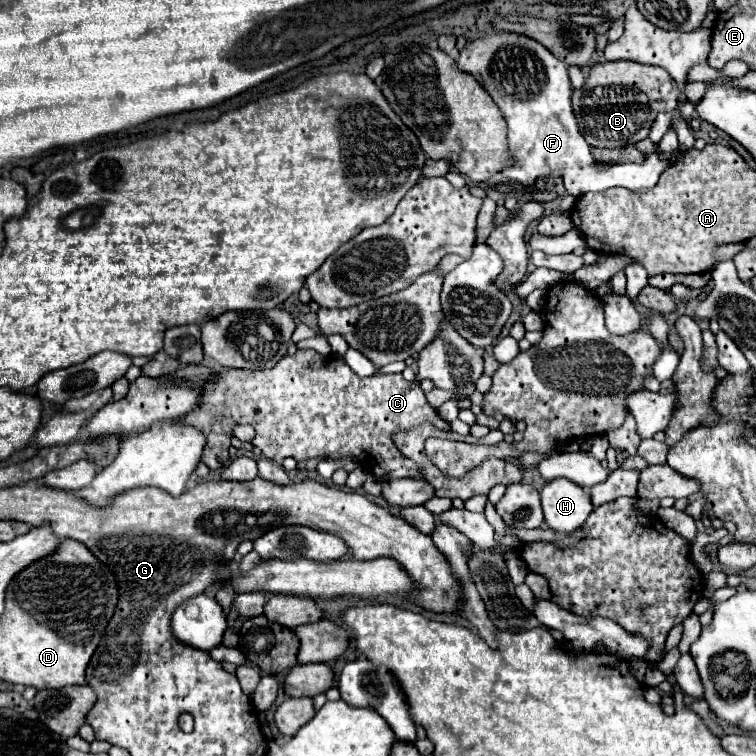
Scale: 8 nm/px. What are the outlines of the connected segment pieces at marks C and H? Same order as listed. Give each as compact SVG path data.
M298 350L294 356L284 356L274 368L270 370L220 370L220 384L208 392L208 404L200 412L192 412L192 416L186 416L182 422L192 424L194 428L200 428L204 434L214 436L204 448L202 462L210 470L218 470L228 464L230 454L230 438L234 426L240 424L250 424L256 430L256 436L252 444L262 450L266 458L270 458L276 464L282 464L284 458L294 458L294 460L308 460L316 456L326 456L326 458L344 458L350 456L362 464L362 468L376 478L386 478L386 476L398 476L398 478L408 478L408 476L422 476L420 470L416 470L416 464L412 464L408 458L404 458L396 444L392 444L392 434L398 430L410 430L416 424L434 424L436 416L436 426L442 430L450 430L450 424L444 422L438 412L426 402L426 396L416 382L406 382L402 374L388 374L388 376L358 376L354 374L340 358L336 356L320 356L314 350Z
M552 480L540 492L544 522L556 534L572 534L578 530L588 514L594 510L588 500L588 490L570 480Z

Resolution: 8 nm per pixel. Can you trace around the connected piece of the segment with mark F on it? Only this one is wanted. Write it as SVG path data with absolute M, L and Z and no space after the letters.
M494 32L472 40L460 50L458 68L472 74L482 84L506 118L508 150L512 160L510 166L500 170L500 176L508 182L530 186L538 176L560 172L566 190L576 198L584 192L600 192L612 186L622 186L638 194L652 190L658 184L664 166L674 160L674 154L650 154L644 164L616 164L614 168L600 168L576 124L570 100L572 86L568 64L560 62L552 52L548 52L548 48L528 36Z

